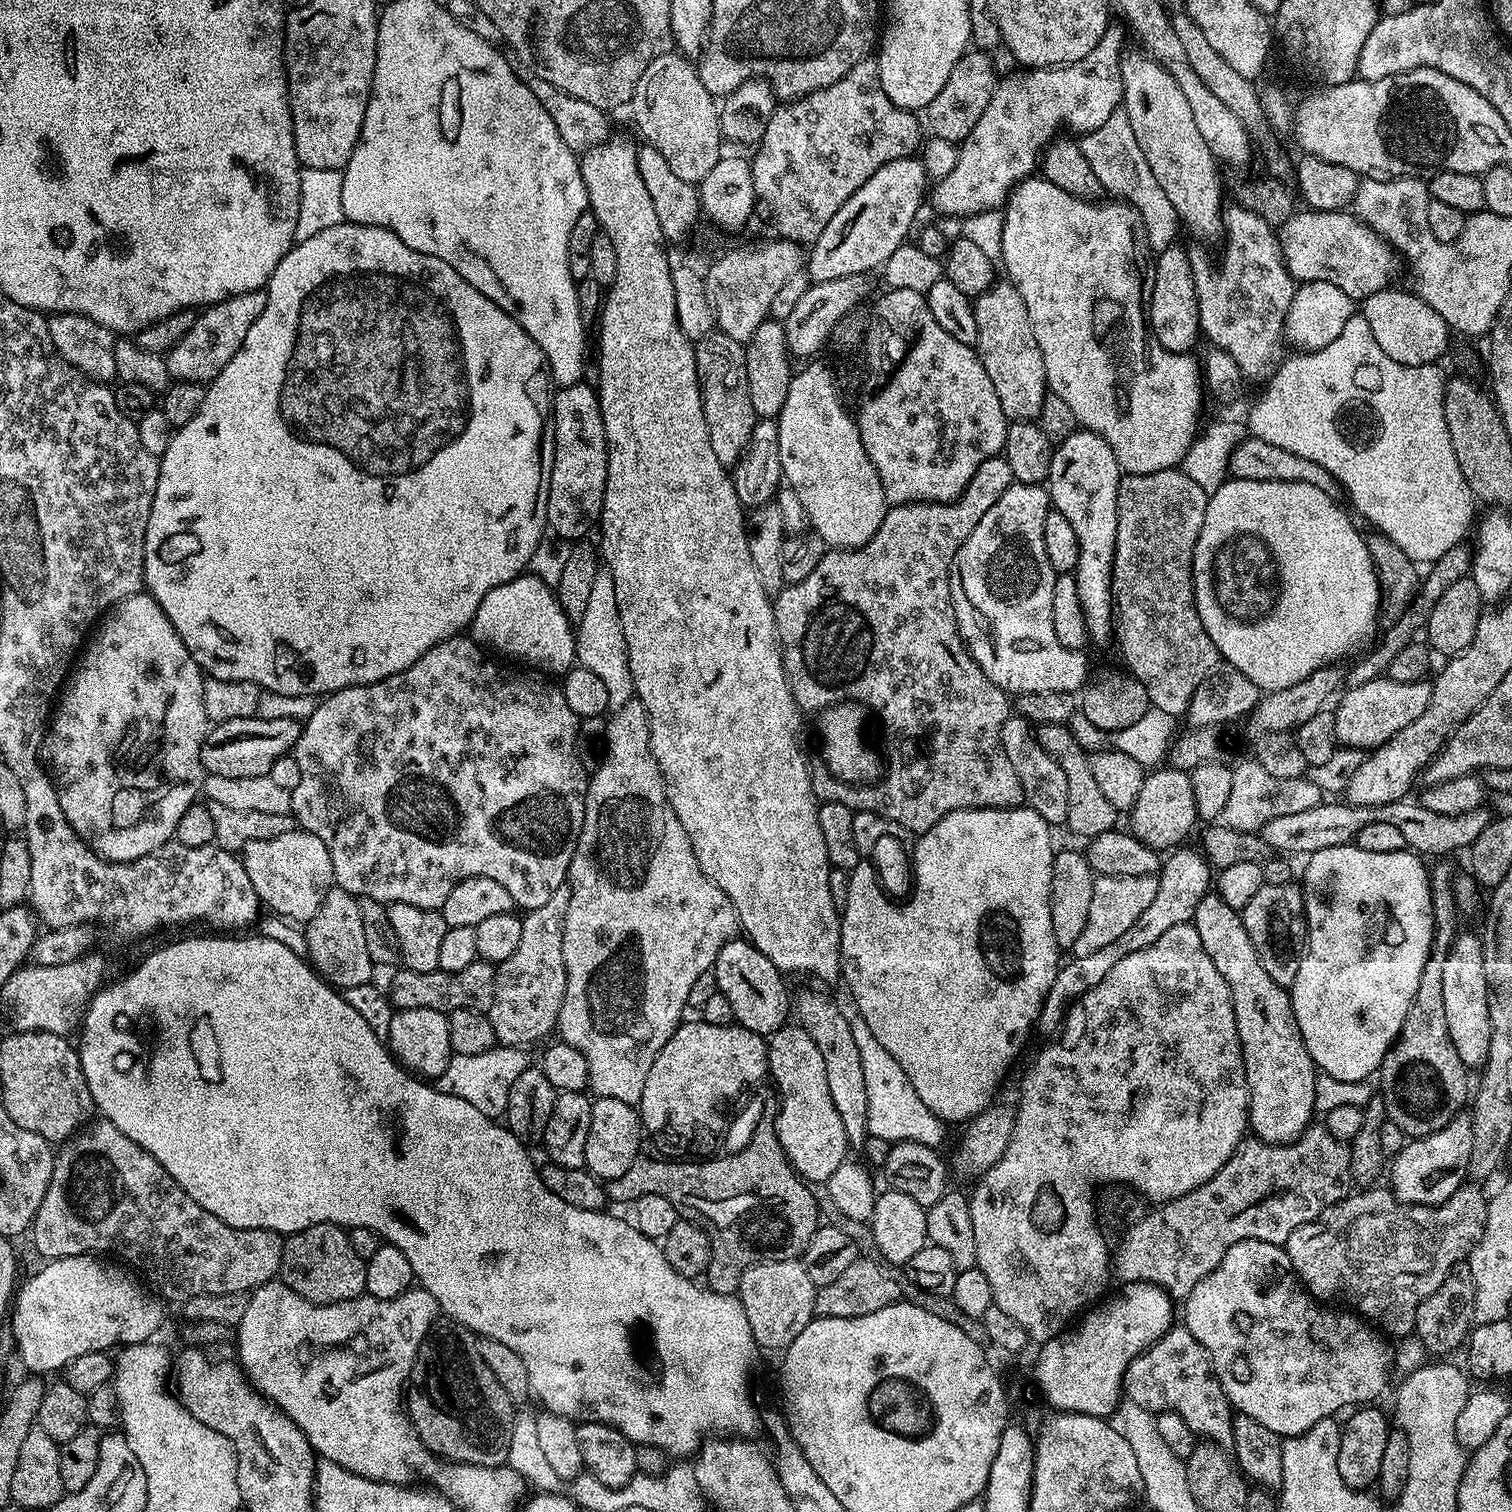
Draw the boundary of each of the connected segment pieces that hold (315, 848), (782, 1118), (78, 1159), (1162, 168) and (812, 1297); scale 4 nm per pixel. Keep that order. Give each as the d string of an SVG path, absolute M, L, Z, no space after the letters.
M303 830L278 834L278 838L251 840L242 849L242 859L261 905L289 922L312 920L334 886L330 854L322 846L322 838Z
M785 1026L772 1033L767 1041L768 1070L771 1079L776 1079L780 1087L780 1115L776 1117L776 1133L782 1142L782 1150L788 1155L792 1169L805 1182L824 1184L838 1166L849 1159L850 1145L846 1138L846 1130L842 1127L842 1118L838 1118L838 1110L834 1107L834 1098L830 1098L830 1085L826 1082L826 1062L822 1062L822 1053L814 1046L814 1038L806 1034L799 1026Z
M103 1118L93 1119L83 1131L59 1145L52 1162L50 1186L46 1186L46 1198L42 1198L42 1206L38 1206L32 1219L31 1232L33 1246L48 1260L117 1252L121 1261L137 1264L148 1275L147 1283L165 1301L177 1302L198 1294L251 1293L277 1279L285 1241L278 1232L230 1226L198 1206L150 1153L126 1138L114 1122Z
M1143 50L1135 51L1125 51L1120 58L1124 87L1122 111L1130 118L1130 130L1134 130L1142 154L1146 162L1150 162L1150 170L1154 170L1158 186L1162 186L1166 198L1170 198L1179 223L1183 227L1185 224L1196 236L1219 237L1225 201L1216 155L1202 139L1178 82L1174 82L1172 75L1153 56Z
M799 1259L764 1260L747 1268L740 1279L738 1299L750 1318L750 1330L761 1349L783 1350L806 1330L816 1310L816 1283L806 1274L806 1266Z

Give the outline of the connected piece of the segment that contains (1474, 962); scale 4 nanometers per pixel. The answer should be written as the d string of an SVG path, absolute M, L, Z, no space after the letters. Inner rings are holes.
M1461 931L1452 944L1442 970L1442 994L1446 1001L1446 1026L1450 1026L1450 1042L1458 1050L1465 1069L1483 1069L1490 1050L1490 1006L1484 973L1484 941L1479 935Z

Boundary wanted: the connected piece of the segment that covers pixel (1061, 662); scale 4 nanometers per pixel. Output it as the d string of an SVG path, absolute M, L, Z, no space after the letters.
M1014 482L970 530L970 538L962 542L948 571L956 625L964 646L986 678L1009 694L1034 690L1076 694L1090 676L1085 653L1062 646L1054 634L1050 606L1058 573L1050 566L1046 542L1042 542L1048 511L1050 501L1044 484Z

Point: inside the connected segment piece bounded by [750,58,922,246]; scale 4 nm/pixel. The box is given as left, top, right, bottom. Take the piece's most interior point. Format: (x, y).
(816, 151)

